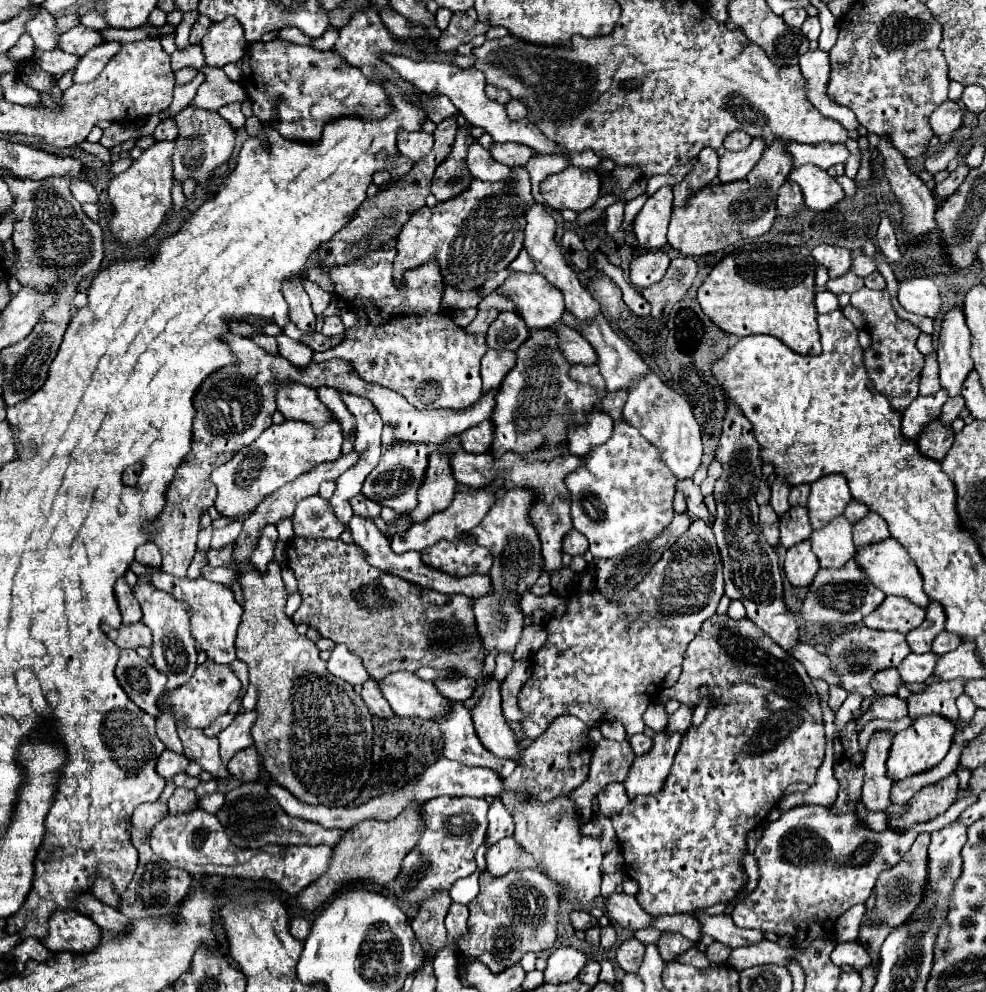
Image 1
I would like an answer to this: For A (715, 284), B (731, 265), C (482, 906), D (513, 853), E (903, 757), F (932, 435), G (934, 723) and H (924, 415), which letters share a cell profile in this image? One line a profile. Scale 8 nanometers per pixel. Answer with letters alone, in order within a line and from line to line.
A B
C
D
E G
F
H

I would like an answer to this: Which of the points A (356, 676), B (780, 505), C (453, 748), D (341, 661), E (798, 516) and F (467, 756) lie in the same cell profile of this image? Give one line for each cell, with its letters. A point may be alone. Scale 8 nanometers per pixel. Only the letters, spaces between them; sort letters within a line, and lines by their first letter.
A D
B
C F
E

